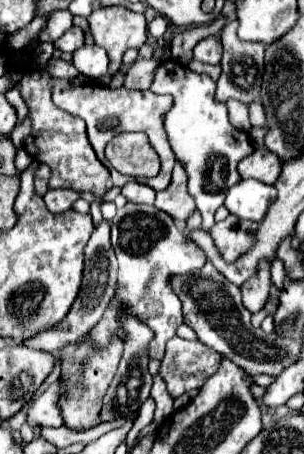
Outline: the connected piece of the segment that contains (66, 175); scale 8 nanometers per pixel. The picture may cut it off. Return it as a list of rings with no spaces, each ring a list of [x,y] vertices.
[[[28,70],[20,80],[22,96],[30,108],[32,118],[32,134],[24,140],[26,152],[42,162],[48,164],[52,170],[50,188],[70,188],[78,194],[92,192],[96,196],[106,194],[112,188],[112,178],[106,166],[96,158],[90,142],[86,138],[86,124],[80,118],[68,116],[52,102],[52,88],[50,88],[52,74],[46,70]]]

